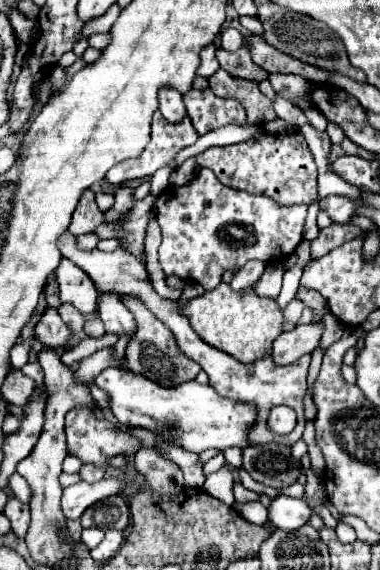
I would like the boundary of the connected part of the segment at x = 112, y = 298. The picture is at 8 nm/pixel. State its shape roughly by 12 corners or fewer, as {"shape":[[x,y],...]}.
{"shape":[[99,292],[107,334],[133,336],[135,320],[115,292]]}

